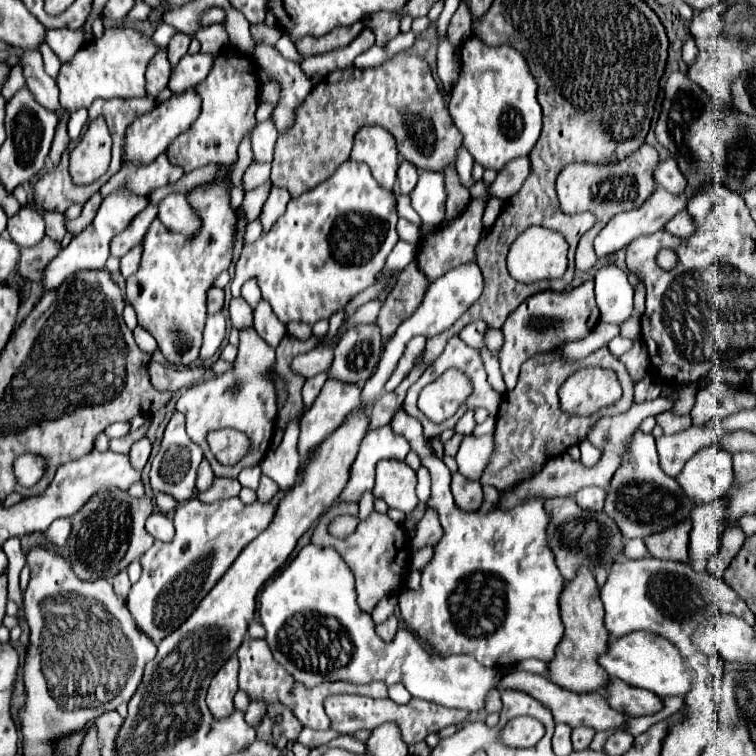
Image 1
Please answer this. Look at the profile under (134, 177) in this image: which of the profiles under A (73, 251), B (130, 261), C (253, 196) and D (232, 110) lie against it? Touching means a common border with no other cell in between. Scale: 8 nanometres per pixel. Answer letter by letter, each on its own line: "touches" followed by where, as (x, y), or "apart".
A: touches (126, 189)
B: apart
C: apart
D: touches (173, 163)

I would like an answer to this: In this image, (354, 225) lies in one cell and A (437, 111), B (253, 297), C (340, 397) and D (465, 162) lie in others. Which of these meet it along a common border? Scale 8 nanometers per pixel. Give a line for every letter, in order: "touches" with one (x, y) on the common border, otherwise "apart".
A: touches (321, 181)
B: touches (258, 287)
C: apart
D: apart

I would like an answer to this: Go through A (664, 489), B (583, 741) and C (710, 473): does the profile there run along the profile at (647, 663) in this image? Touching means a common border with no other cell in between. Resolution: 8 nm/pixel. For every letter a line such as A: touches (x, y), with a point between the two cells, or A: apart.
A: apart
B: apart
C: apart

